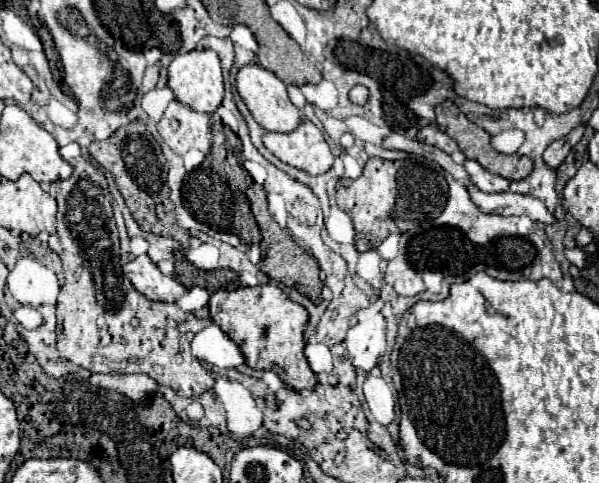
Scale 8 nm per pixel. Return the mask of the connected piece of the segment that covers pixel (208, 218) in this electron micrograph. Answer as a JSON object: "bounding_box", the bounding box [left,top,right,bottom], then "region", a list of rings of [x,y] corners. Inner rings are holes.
{"bounding_box":[182,128,260,244],"region":[[[224,128],[222,138],[212,144],[212,152],[206,156],[202,166],[198,166],[194,170],[194,174],[186,176],[186,182],[182,184],[182,198],[184,198],[184,206],[188,208],[188,212],[192,212],[192,216],[198,222],[202,222],[202,224],[206,224],[218,232],[238,234],[238,238],[250,236],[252,244],[260,244],[258,226],[256,226],[256,220],[250,212],[250,204],[246,200],[246,188],[254,180],[242,168],[240,154],[242,154],[240,138],[230,128]],[[220,178],[224,178],[230,188]]]}

